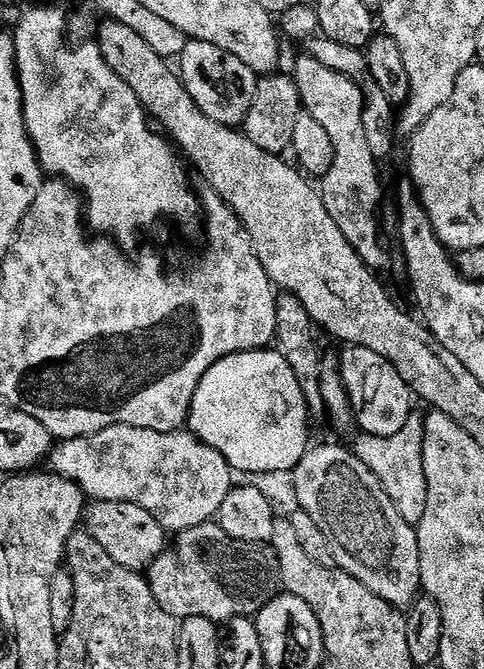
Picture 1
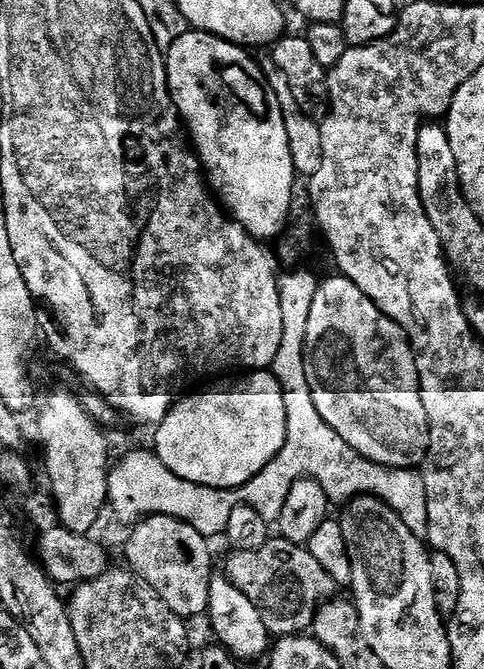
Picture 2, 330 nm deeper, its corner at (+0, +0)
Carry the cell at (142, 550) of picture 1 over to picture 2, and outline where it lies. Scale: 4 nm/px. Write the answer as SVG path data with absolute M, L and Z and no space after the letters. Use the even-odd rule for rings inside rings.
M145 516L140 523L131 529L128 536L128 564L127 567L135 572L141 580L156 590L156 593L174 610L174 614L191 618L203 617L208 610L210 602L210 582L214 575L212 569L212 552L208 549L209 541L186 522L169 516Z

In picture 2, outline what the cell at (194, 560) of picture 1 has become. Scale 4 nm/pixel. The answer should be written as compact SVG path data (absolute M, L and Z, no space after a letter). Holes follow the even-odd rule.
M272 538L258 550L233 551L231 555L226 575L230 582L234 582L234 586L238 586L238 590L242 590L242 594L246 594L246 598L250 598L250 602L254 602L258 614L262 614L262 622L266 622L273 637L283 638L307 633L320 605L337 595L338 586L334 578L330 578L330 574L326 574L326 570L318 566L314 554L310 554L303 544L291 544L283 538Z

